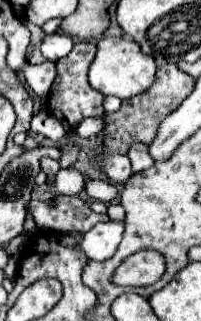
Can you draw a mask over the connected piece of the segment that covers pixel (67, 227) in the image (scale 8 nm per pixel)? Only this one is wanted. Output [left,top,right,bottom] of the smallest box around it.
[26,197,108,233]

